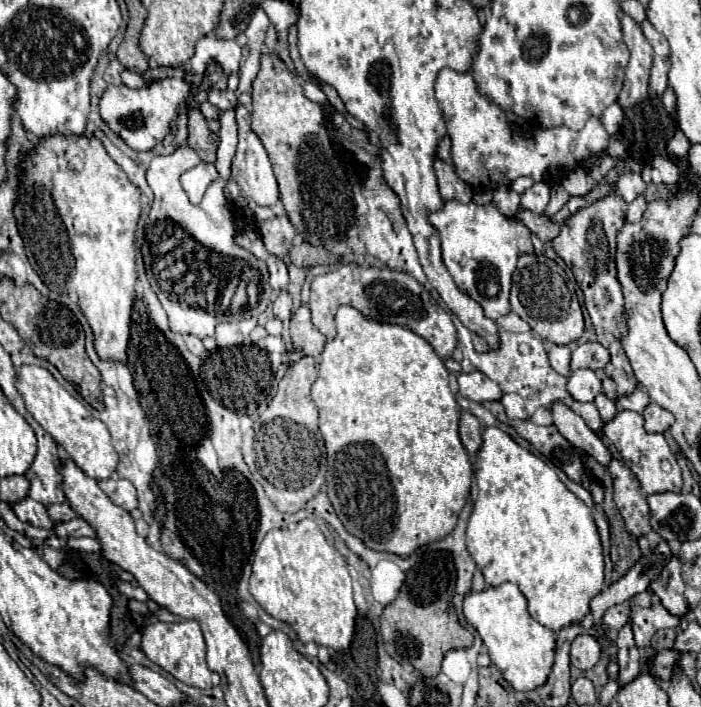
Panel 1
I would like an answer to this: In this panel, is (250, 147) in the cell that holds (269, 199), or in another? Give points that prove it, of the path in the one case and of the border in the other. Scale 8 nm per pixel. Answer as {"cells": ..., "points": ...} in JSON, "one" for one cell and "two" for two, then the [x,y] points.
{"cells":"one","points":[[259,151]]}

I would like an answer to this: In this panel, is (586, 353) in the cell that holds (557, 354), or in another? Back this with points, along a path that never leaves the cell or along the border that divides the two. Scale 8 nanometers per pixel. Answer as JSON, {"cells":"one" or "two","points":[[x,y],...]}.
{"cells":"two","points":[[572,371],[570,369],[570,361],[573,346]]}

